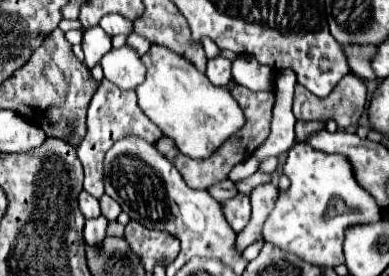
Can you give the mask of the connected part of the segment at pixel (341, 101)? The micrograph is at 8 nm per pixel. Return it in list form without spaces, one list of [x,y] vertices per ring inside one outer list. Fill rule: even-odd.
[[[348,73],[332,89],[328,97],[316,97],[306,87],[296,83],[294,91],[294,117],[306,121],[326,121],[334,119],[340,129],[356,125],[366,105],[366,85],[364,81]]]

